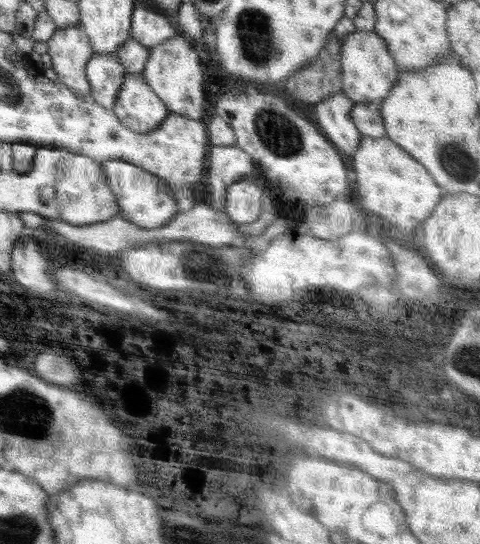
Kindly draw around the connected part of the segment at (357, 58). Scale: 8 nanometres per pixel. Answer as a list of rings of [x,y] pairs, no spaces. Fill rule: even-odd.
[[[356,30],[340,42],[342,66],[342,92],[353,100],[354,104],[380,103],[389,96],[397,84],[400,70],[389,55],[387,44],[375,31]]]

